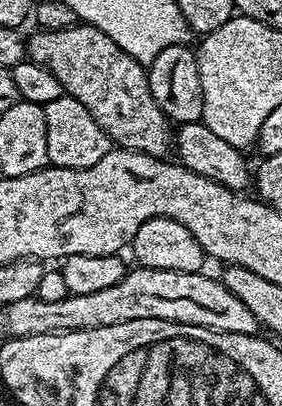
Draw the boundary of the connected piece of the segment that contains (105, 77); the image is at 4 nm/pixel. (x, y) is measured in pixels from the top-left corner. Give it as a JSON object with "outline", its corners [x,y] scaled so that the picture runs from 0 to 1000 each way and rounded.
{"outline":[[[316,62],[124,79],[99,96],[103,143],[167,165],[199,200],[213,200],[223,227],[326,278],[394,355],[436,372],[493,372],[557,392],[599,384],[599,372],[606,379],[610,305],[539,239],[532,190],[507,158],[440,131],[397,91]]]}

